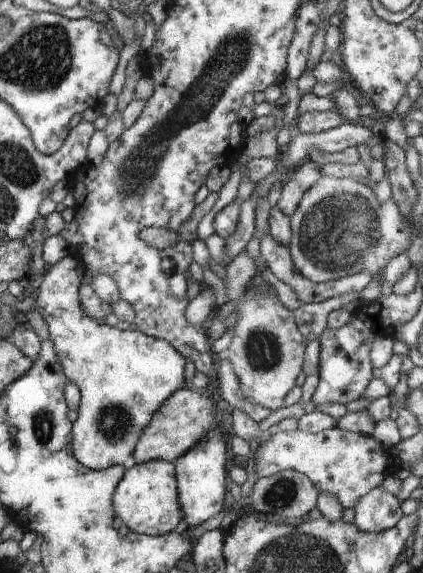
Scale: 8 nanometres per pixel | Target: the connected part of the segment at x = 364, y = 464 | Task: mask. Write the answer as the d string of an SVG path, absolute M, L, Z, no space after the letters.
M331 427L320 433L310 433L301 429L289 432L277 432L270 440L266 440L256 452L249 454L254 458L256 478L265 478L284 470L294 470L304 474L316 487L318 492L326 492L332 498L336 498L343 509L352 510L358 504L362 496L366 496L370 490L378 488L384 478L388 475L396 475L399 470L400 460L387 454L385 446L378 442L373 436L354 433L342 430L338 427Z

